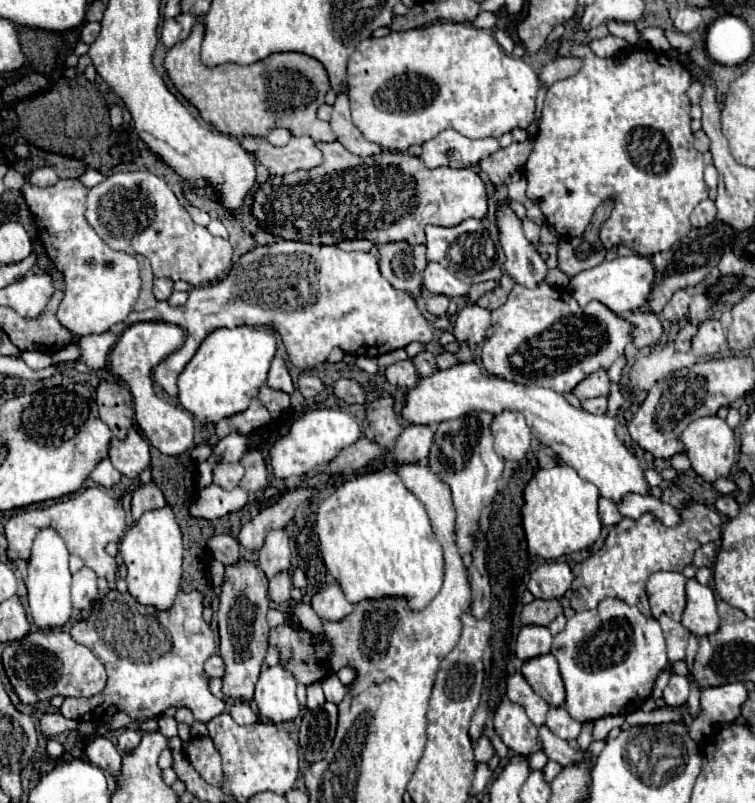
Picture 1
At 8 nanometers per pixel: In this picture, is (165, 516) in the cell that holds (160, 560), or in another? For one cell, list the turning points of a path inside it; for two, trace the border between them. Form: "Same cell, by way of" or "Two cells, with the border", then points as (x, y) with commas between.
Same cell, by way of (163, 538)

